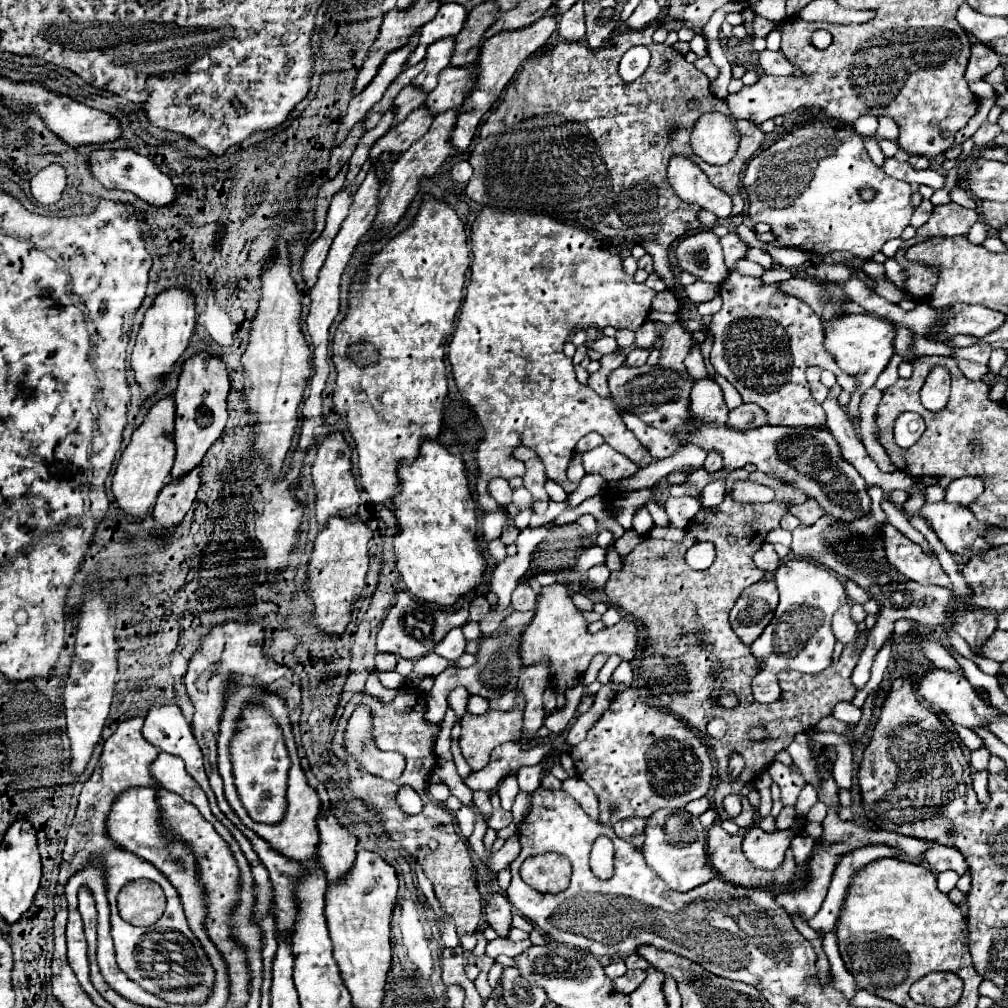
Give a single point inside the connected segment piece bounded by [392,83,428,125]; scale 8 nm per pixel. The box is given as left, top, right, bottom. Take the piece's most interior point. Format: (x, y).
(409, 98)

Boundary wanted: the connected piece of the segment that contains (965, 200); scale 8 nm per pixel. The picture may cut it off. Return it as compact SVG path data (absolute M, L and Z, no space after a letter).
M954 187L954 191L952 191L952 201L954 203L958 203L958 205L964 205L964 207L968 207L968 209L978 209L978 203L966 193L966 191L962 191L962 189L956 189Z

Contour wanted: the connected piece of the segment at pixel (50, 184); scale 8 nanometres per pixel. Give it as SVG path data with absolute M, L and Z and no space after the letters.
M50 163L30 180L31 193L34 199L42 205L56 203L64 187L66 187L66 175L58 163Z

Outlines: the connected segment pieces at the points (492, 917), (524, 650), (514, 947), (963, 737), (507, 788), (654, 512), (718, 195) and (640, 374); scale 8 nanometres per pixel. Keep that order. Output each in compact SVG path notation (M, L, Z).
M492 893L490 899L484 905L484 913L486 913L486 921L490 927L494 927L494 931L498 933L498 937L506 937L510 931L510 923L512 923L512 905L506 899L504 893Z
M562 583L542 587L542 605L538 607L530 625L522 633L518 655L524 661L524 665L532 665L532 663L548 659L550 683L552 687L557 687L560 691L574 687L580 681L580 675L586 673L592 657L598 653L620 655L624 661L630 661L636 657L638 625L634 617L622 617L614 627L606 627L598 633L588 633L586 625L588 621L576 611L570 599L568 587L564 587Z
M496 938L495 940L488 942L485 955L491 957L492 959L496 959L499 955L514 957L514 955L522 953L522 949L526 951L530 945L532 945L532 943L530 943L528 939L524 939L524 941L512 942L508 939Z
M954 725L952 729L958 733L960 741L962 741L962 743L964 743L964 745L966 745L970 751L984 747L984 741L982 741L982 737L980 737L978 733L974 733L972 729L968 729L968 727L960 727L960 725Z
M508 775L504 779L504 783L498 787L498 797L502 801L502 809L510 811L512 809L512 803L514 803L514 797L518 793L518 783L516 783L516 775Z
M648 499L644 507L650 511L650 515L652 515L652 519L654 519L654 523L656 523L656 525L668 525L668 519L666 519L664 509L662 509L654 499Z
M674 155L670 159L668 183L672 185L672 189L682 201L690 205L698 205L706 211L712 211L720 219L730 217L730 211L732 211L730 197L724 191L716 189L708 181L706 173L688 157Z
M650 365L620 367L610 373L608 385L614 403L618 403L618 409L636 415L638 419L656 429L672 433L674 429L680 429L688 421L688 399L690 399L690 389L694 385L692 377L684 377L674 371Z

